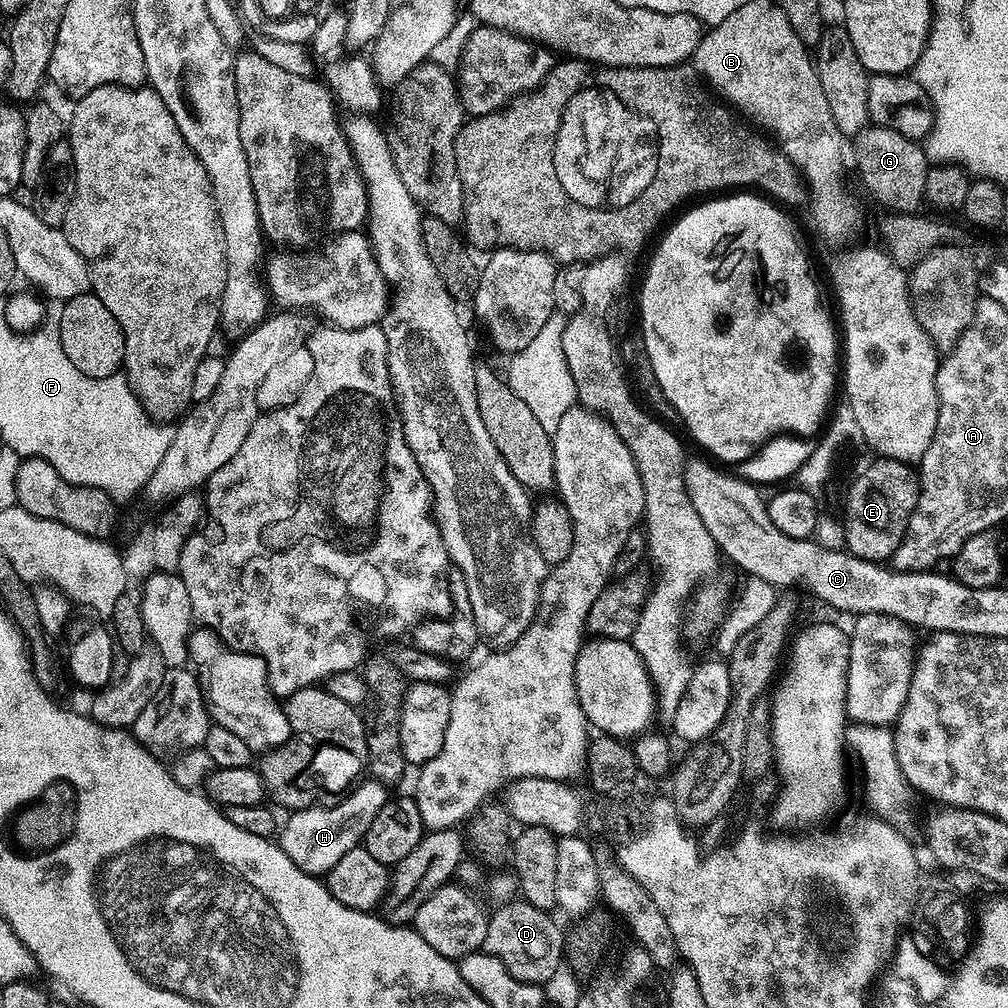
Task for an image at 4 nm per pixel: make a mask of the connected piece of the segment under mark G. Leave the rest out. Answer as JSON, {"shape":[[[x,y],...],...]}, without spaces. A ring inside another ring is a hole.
{"shape":[[[869,126],[859,136],[855,137],[854,144],[856,144],[856,170],[869,194],[882,207],[888,208],[884,210],[892,214],[916,214],[923,209],[920,207],[925,207],[926,197],[924,191],[926,190],[930,158],[924,153],[923,147],[917,141],[902,135],[893,128]]]}

